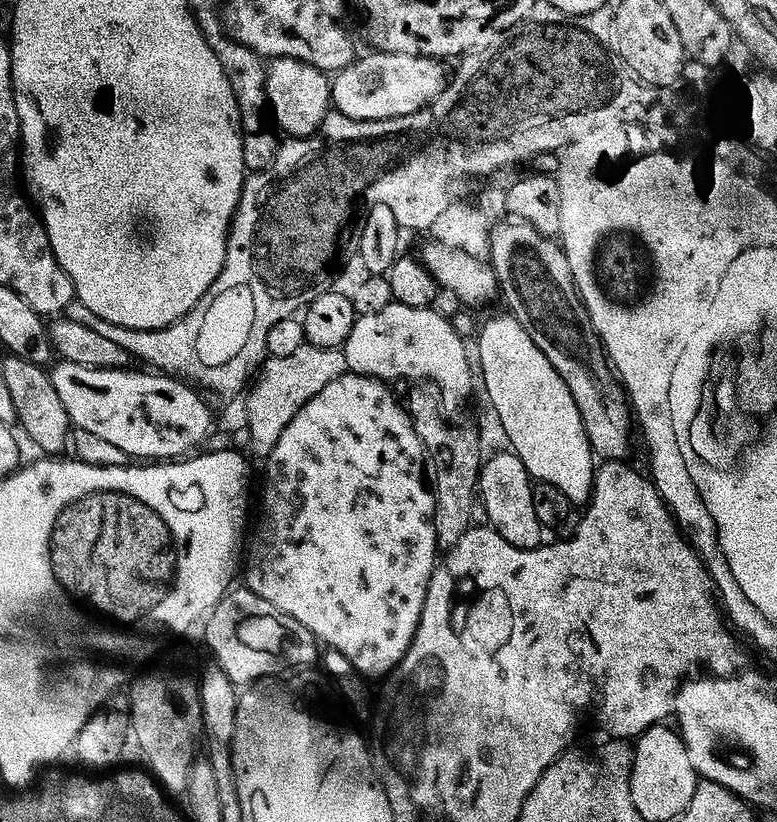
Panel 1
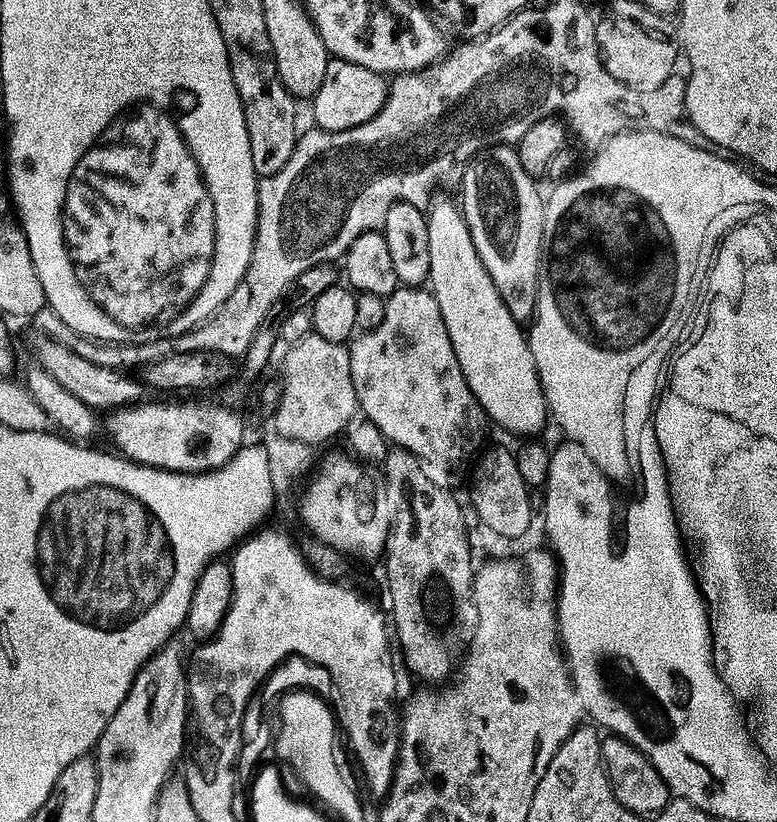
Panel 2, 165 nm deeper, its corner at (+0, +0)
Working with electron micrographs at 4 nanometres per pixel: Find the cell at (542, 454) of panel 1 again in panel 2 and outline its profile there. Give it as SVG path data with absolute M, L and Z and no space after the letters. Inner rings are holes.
M436 198L431 201L430 207L427 209L428 230L430 232L430 270L432 271L432 279L430 281L430 291L434 299L438 302L438 306L442 310L442 318L446 322L446 330L450 330L450 342L454 342L454 354L458 354L458 366L462 366L462 374L466 374L466 382L470 386L470 390L474 394L474 398L478 398L478 402L484 407L484 412L488 415L489 421L493 425L501 424L508 432L513 432L516 436L524 436L520 438L536 438L540 431L544 428L544 423L549 423L550 413L548 403L544 397L544 391L540 385L540 375L536 369L536 363L532 357L532 351L528 346L528 336L522 329L521 321L514 318L514 314L510 314L510 310L506 306L506 302L502 302L502 294L498 294L498 290L494 286L494 278L490 278L490 274L486 270L486 266L482 266L482 258L478 258L478 250L474 246L474 238L470 234L468 224L464 220L464 213L461 205L456 204L452 200L440 200Z

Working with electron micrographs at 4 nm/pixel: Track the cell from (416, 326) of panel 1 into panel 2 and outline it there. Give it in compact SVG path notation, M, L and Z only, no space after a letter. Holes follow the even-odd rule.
M401 287L393 296L387 297L387 302L386 319L382 326L373 332L363 333L350 348L354 390L358 394L360 412L374 422L378 430L382 430L389 445L405 448L414 454L436 487L456 490L460 479L469 475L474 461L485 447L484 439L490 429L488 415L478 398L474 398L466 382L466 374L462 374L462 366L458 366L458 354L454 354L450 330L446 330L442 310L431 291L423 287Z

